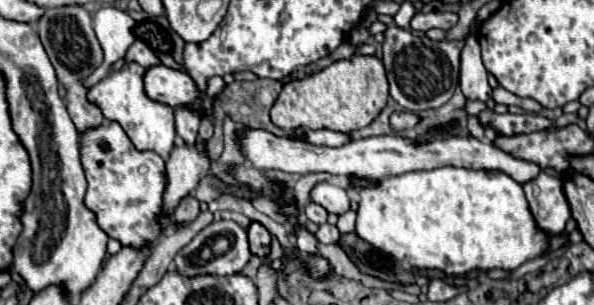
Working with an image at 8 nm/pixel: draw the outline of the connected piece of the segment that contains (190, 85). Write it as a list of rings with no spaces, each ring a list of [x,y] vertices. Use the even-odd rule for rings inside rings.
[[[164,65],[148,67],[144,73],[144,89],[146,95],[158,103],[170,107],[190,105],[194,109],[200,109],[202,97],[186,71],[170,69]]]

